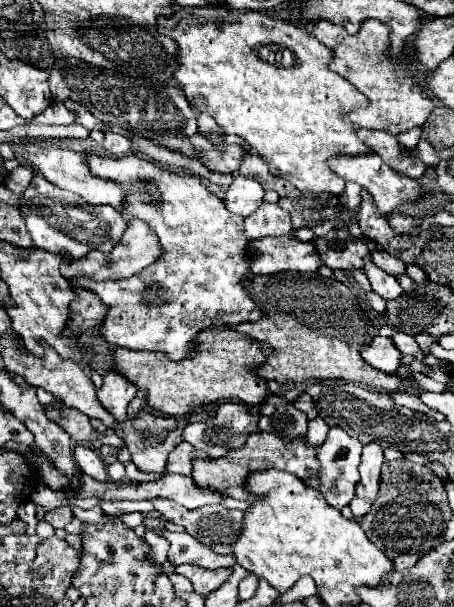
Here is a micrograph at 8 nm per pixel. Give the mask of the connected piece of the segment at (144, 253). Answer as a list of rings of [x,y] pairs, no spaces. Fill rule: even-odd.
[[[132,218],[120,237],[120,241],[112,247],[112,251],[92,251],[80,259],[70,259],[68,263],[60,265],[60,273],[64,277],[88,277],[94,281],[106,281],[106,279],[120,279],[120,277],[132,277],[140,273],[144,267],[148,267],[152,261],[160,257],[160,245],[152,233],[152,229],[140,221],[138,218]]]

